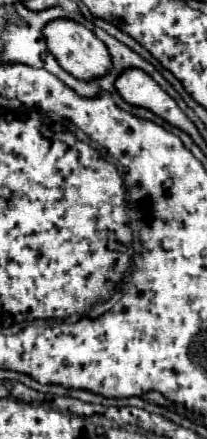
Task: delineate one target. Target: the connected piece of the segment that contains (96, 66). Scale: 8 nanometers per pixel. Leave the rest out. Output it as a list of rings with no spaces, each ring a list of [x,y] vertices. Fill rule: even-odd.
[[[54,19],[50,21],[44,29],[42,29],[42,35],[46,39],[46,45],[48,45],[48,51],[58,59],[58,63],[62,65],[62,69],[66,69],[70,75],[74,75],[76,79],[94,79],[94,77],[100,77],[104,75],[112,61],[110,61],[110,53],[106,49],[106,45],[90,31],[86,29],[84,25],[72,21],[72,19]]]

